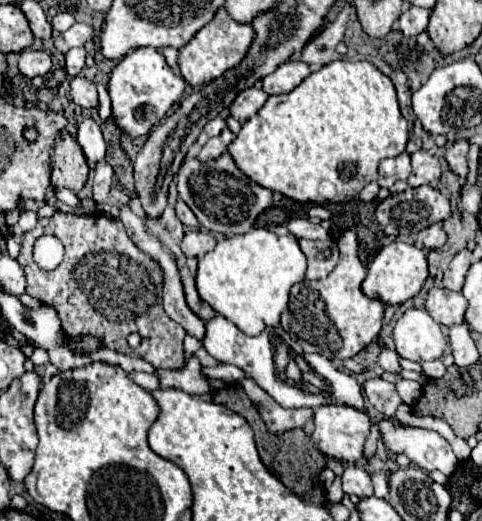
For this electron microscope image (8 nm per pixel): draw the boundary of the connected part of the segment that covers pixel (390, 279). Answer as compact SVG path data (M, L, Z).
M397 240L389 246L383 246L375 260L369 264L367 278L363 280L363 294L369 298L379 298L385 304L401 304L419 294L427 276L427 252Z

